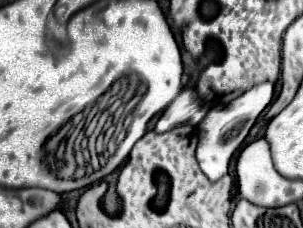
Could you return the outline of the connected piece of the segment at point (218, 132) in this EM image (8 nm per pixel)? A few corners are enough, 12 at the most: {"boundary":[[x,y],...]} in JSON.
{"boundary":[[274,84],[252,86],[198,124],[198,164],[228,174],[232,154],[272,102]]}

